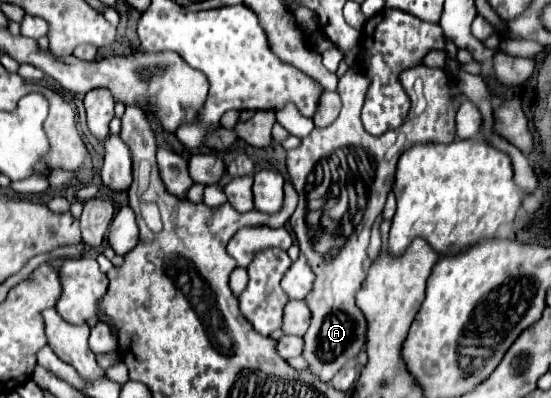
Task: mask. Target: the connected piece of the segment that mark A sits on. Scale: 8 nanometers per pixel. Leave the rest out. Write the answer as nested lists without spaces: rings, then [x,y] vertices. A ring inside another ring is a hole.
[[[419,64],[403,70],[399,74],[399,82],[411,100],[411,108],[407,112],[407,120],[403,122],[403,126],[389,130],[381,136],[371,136],[363,130],[359,114],[371,80],[361,70],[349,68],[339,78],[339,86],[337,86],[337,92],[343,102],[337,120],[327,128],[313,128],[313,132],[301,140],[299,148],[287,150],[287,172],[299,194],[297,210],[293,212],[289,222],[301,252],[307,256],[315,272],[315,286],[305,296],[313,318],[307,334],[303,336],[305,340],[303,358],[309,362],[313,374],[317,374],[325,382],[329,382],[347,362],[353,362],[357,354],[365,348],[367,320],[355,304],[355,294],[361,282],[365,280],[369,232],[373,220],[381,214],[385,206],[385,198],[389,190],[393,188],[399,156],[417,142],[447,144],[455,140],[455,128],[457,128],[455,116],[457,116],[457,108],[463,102],[463,92],[459,90],[457,84],[449,80],[447,72],[443,68],[429,68]],[[337,150],[341,150],[341,154],[347,156],[347,166],[353,166],[349,172],[343,172],[349,176],[341,176],[341,194],[345,194],[345,200],[353,200],[353,216],[349,220],[349,230],[345,230],[347,224],[343,224],[343,230],[325,228],[323,222],[331,220],[329,206],[327,210],[321,210],[323,214],[317,214],[317,222],[309,224],[307,220],[309,218],[307,174],[317,166],[319,160],[329,158]]]

